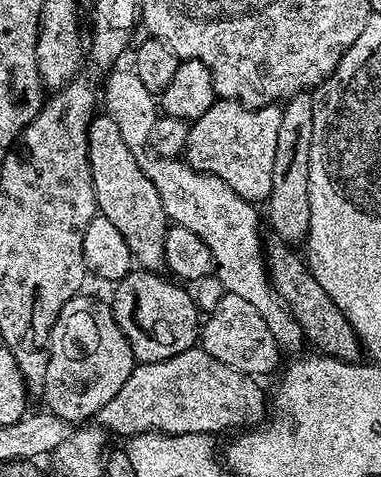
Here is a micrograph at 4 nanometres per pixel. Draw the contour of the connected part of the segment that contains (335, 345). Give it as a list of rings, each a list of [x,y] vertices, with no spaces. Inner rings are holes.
[[[275,237],[265,242],[268,277],[272,283],[272,290],[298,321],[305,340],[310,345],[312,343],[319,354],[347,363],[359,362],[362,357],[362,344],[355,329],[346,320],[345,314],[338,309],[338,305],[334,304],[334,299],[326,289],[314,280],[305,258],[301,254],[296,254],[293,249],[295,248],[291,244]]]

